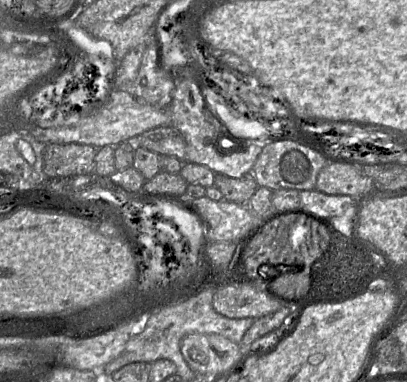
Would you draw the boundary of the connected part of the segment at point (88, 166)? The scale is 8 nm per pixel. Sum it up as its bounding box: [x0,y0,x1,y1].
[43,144,97,178]

